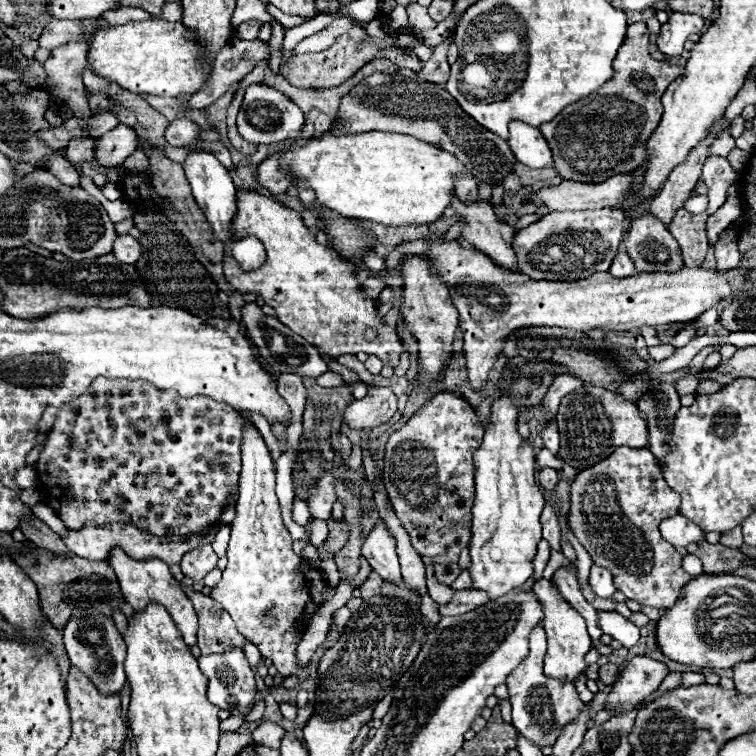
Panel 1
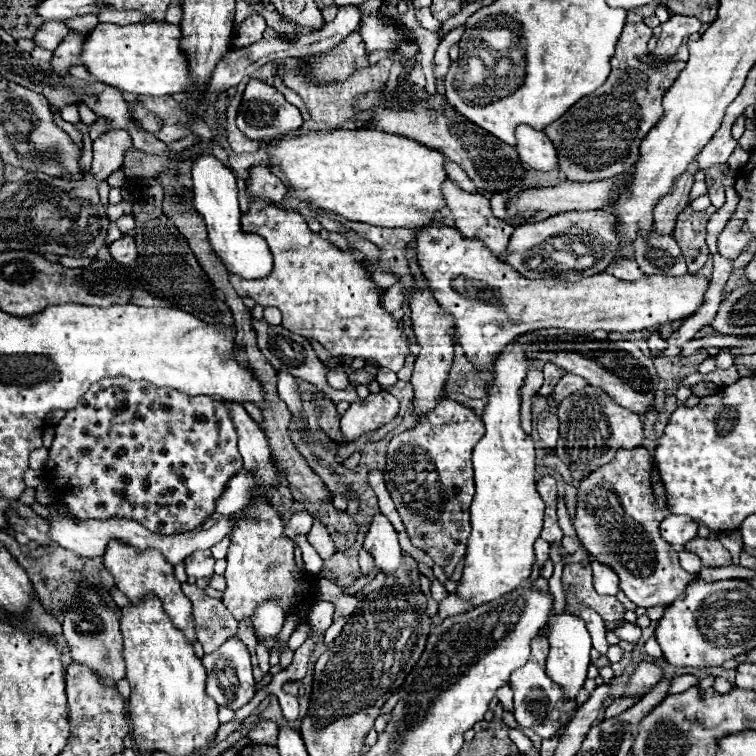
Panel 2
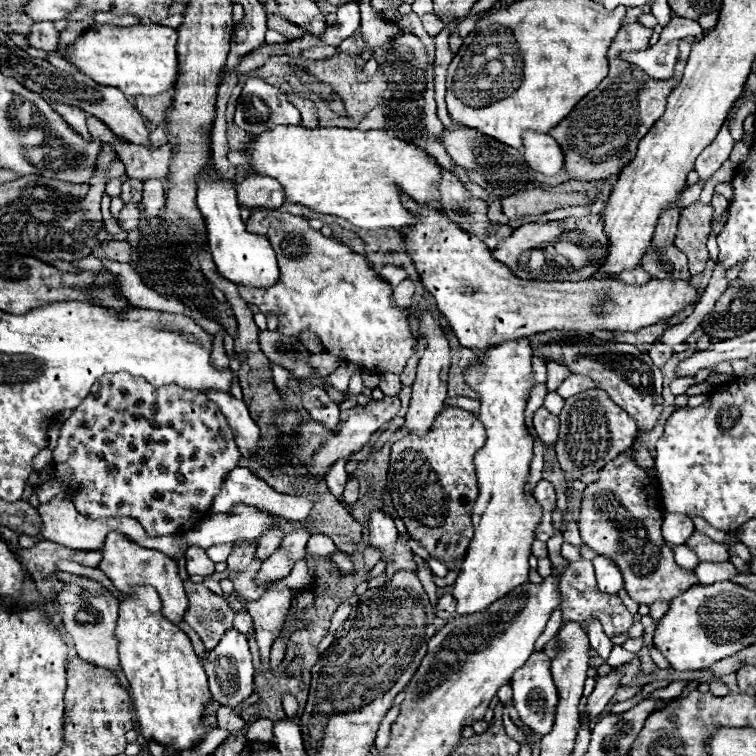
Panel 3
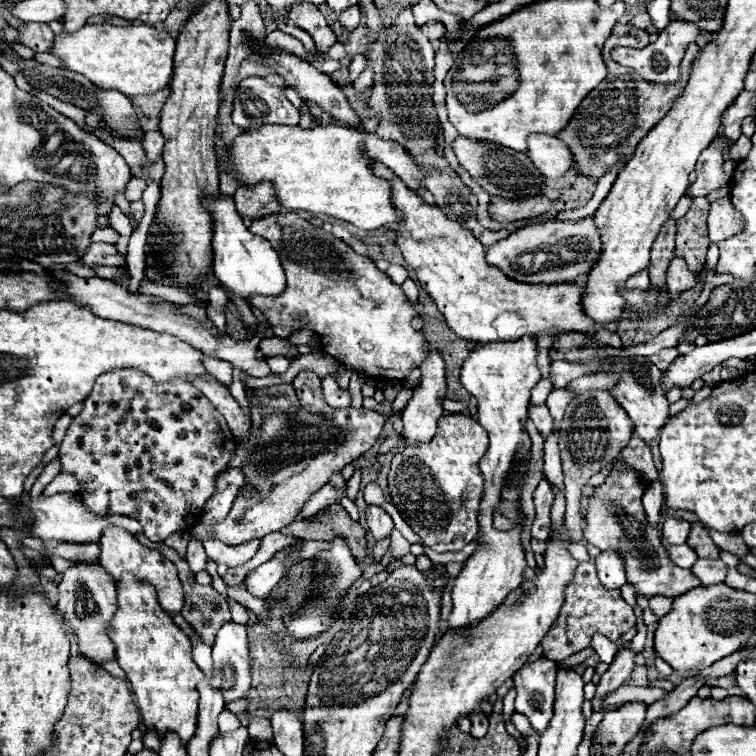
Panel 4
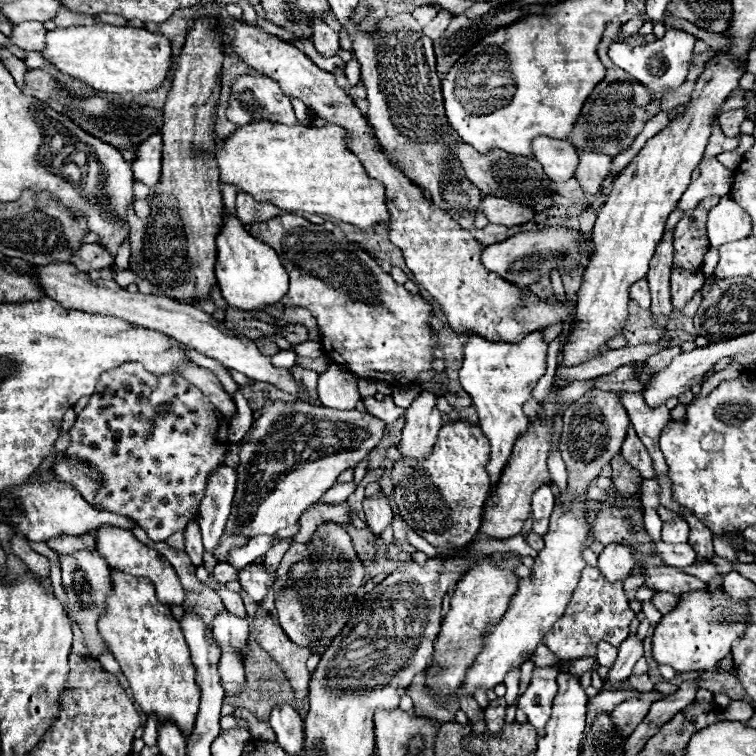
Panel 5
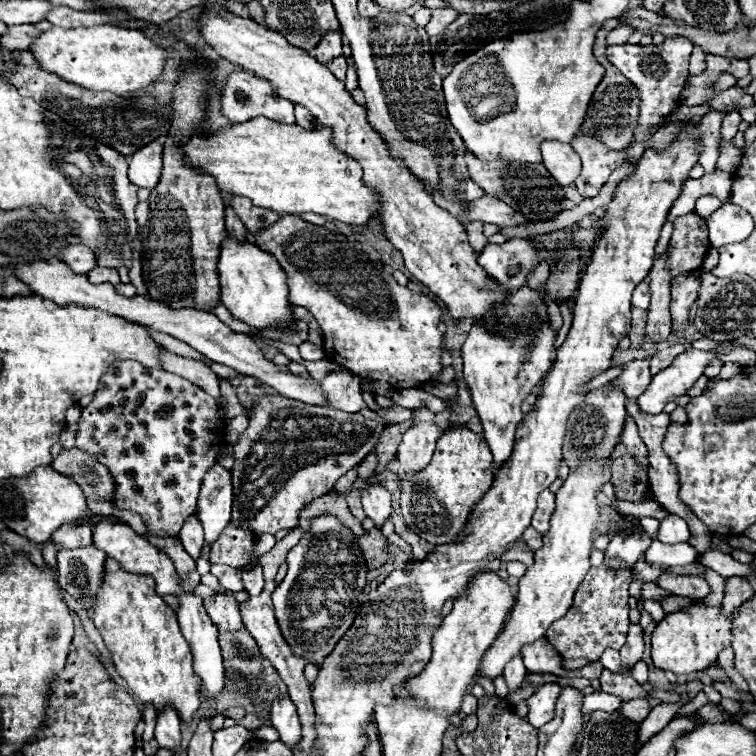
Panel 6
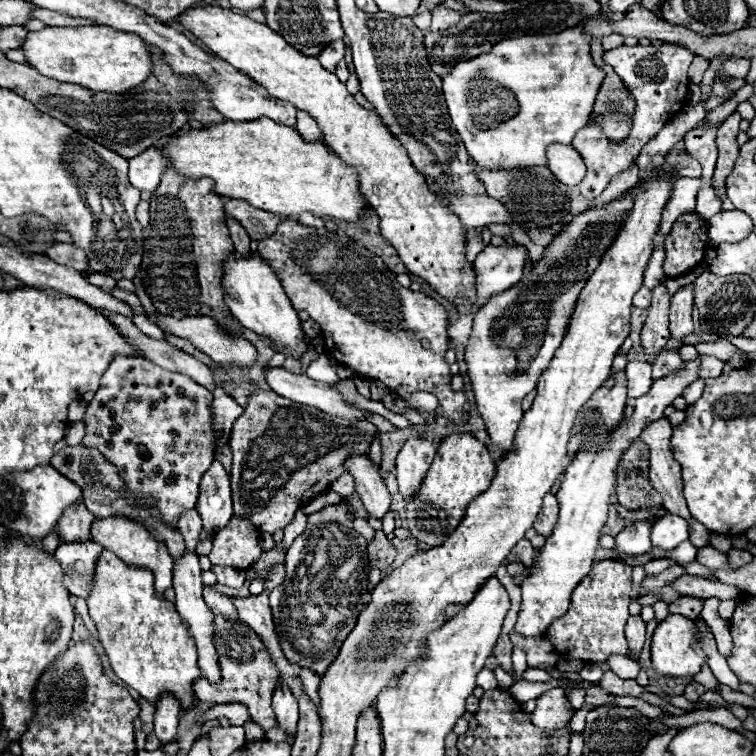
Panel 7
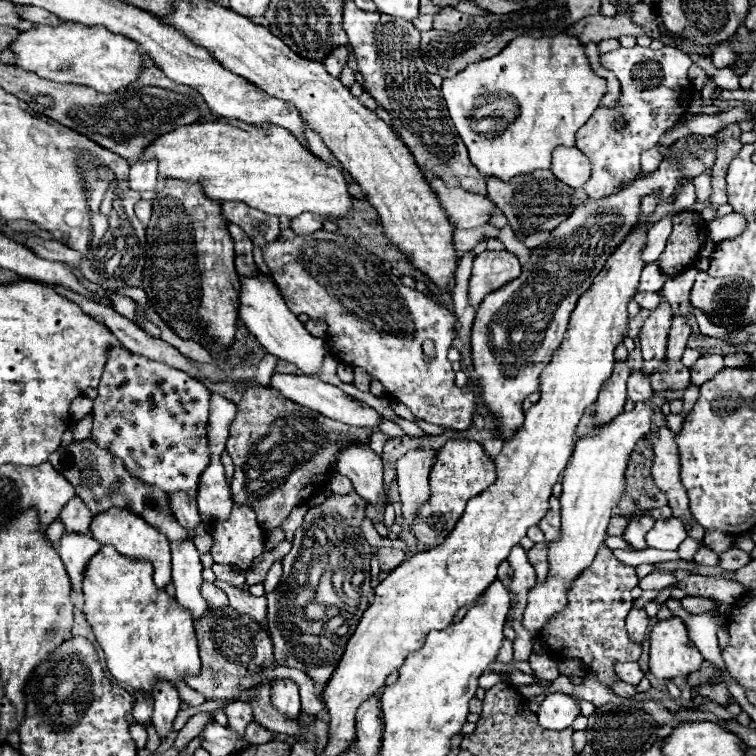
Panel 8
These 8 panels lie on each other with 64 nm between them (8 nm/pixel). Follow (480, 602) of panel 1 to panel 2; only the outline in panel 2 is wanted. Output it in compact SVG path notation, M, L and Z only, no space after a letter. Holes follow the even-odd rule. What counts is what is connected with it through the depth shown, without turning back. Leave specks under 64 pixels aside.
M450 594L448 598L444 598L440 602L440 610L438 610L438 616L440 618L448 618L448 616L458 616L458 614L464 614L472 610L470 602L468 600L462 600L458 594Z

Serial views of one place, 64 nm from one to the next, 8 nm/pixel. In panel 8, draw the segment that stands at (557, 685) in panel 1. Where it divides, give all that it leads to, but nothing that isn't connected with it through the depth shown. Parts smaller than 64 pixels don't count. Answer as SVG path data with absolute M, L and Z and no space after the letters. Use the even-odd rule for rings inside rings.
M552 692L540 704L536 716L538 724L546 730L564 730L572 726L572 720L580 714L578 704L562 692Z

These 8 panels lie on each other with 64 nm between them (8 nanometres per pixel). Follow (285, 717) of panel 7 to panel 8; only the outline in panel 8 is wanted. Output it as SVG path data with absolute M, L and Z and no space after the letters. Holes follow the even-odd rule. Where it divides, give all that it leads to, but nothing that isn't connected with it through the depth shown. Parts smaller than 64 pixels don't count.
M272 680L272 704L280 710L288 720L296 720L300 716L300 696L298 686L292 680Z

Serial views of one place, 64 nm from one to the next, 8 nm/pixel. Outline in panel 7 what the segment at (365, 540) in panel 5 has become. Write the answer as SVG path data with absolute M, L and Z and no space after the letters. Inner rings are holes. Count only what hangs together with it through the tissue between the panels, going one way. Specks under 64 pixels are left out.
M376 530L374 540L368 542L366 550L368 550L370 566L378 568L378 570L388 568L394 562L394 556L396 556L396 548L392 546L392 542L386 538L386 534L382 530Z

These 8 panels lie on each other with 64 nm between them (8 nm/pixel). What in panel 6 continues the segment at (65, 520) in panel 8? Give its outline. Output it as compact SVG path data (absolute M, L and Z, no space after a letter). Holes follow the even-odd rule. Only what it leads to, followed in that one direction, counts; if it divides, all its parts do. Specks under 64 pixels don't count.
M88 522L64 524L60 530L56 530L56 534L52 534L50 542L56 544L58 548L66 548L66 550L90 546L92 544L92 526Z

